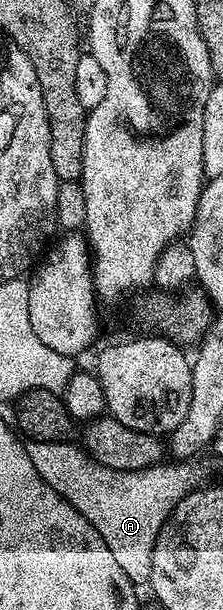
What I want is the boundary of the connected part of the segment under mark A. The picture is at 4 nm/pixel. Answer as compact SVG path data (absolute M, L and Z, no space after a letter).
M25 438L24 443L31 464L35 464L35 472L39 472L39 476L43 476L43 480L47 480L47 484L51 484L51 488L55 488L67 504L74 506L99 536L103 536L103 544L107 544L119 568L123 568L135 584L148 583L151 556L159 532L173 509L206 481L200 461L165 460L160 466L121 472L98 466L80 445L73 446L72 441L44 442Z

